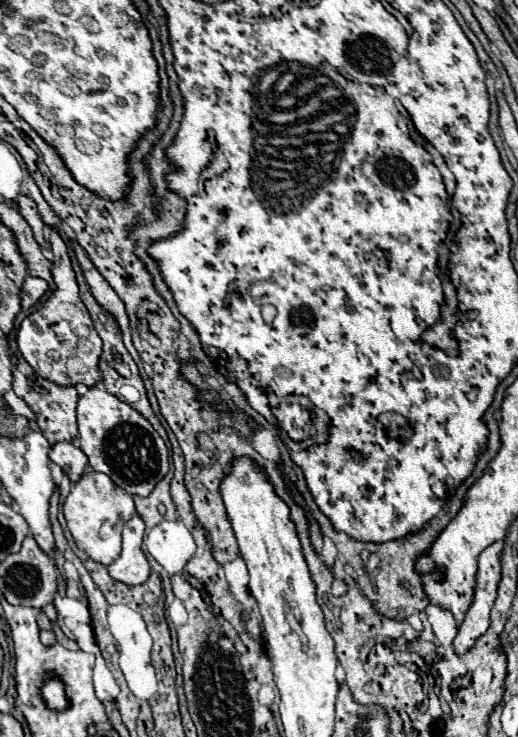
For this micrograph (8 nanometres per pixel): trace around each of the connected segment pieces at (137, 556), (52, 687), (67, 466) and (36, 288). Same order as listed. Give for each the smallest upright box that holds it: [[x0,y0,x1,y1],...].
[[108,513,150,585],[42,679,68,711],[50,443,88,483],[20,277,48,309]]

